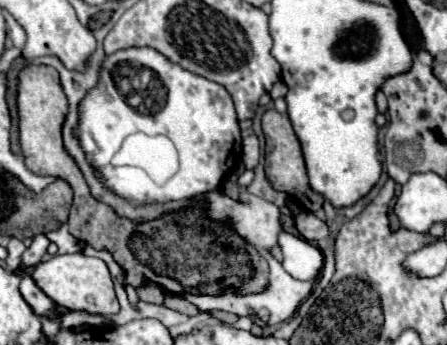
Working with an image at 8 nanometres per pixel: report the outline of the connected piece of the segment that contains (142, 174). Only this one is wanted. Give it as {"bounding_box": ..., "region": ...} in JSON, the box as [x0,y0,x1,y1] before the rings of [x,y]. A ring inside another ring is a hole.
{"bounding_box":[77,48,241,204],"region":[[[127,48],[107,56],[97,88],[93,88],[79,106],[77,136],[87,160],[105,184],[133,204],[187,200],[195,194],[213,192],[221,186],[223,176],[241,158],[241,134],[229,92],[221,84],[191,74],[169,62],[153,48]],[[119,64],[141,70],[141,90],[131,92],[131,96],[135,96],[135,104],[129,104],[129,98],[121,94],[113,82],[111,72]]]}

